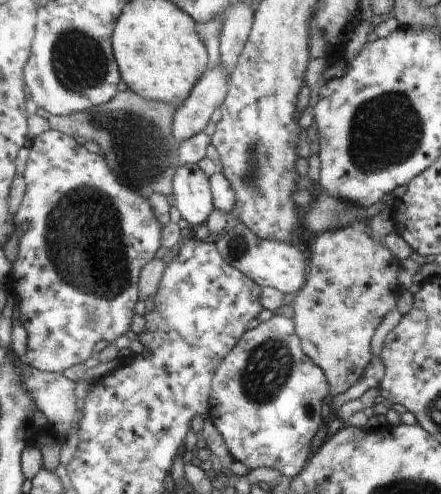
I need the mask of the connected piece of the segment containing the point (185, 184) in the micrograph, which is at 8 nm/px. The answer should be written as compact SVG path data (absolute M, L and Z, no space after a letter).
M184 164L178 169L174 184L175 204L182 214L183 223L190 225L208 223L210 216L217 210L211 177L206 176L206 172L198 164Z

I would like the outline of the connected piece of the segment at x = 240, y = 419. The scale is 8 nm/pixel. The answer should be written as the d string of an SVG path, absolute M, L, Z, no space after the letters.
M274 316L261 322L241 337L237 347L221 368L213 383L210 416L222 432L237 462L290 462L290 468L300 468L308 460L312 438L322 425L322 400L330 392L327 378L313 360L304 352L294 321Z

